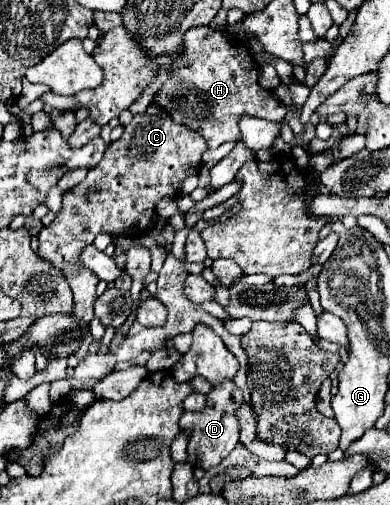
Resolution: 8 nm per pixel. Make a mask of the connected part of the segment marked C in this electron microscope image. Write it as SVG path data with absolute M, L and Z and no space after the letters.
M151 103L143 113L133 115L133 121L125 125L121 139L105 149L99 165L89 169L87 177L63 195L61 209L53 223L39 231L39 255L61 269L69 281L75 297L73 315L79 317L83 325L93 319L95 287L99 279L91 269L81 265L79 251L93 243L97 233L145 235L157 219L155 203L165 195L175 197L181 193L183 179L201 169L201 155L205 149L207 145L199 133L171 121L169 113L157 103Z

